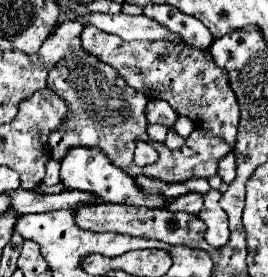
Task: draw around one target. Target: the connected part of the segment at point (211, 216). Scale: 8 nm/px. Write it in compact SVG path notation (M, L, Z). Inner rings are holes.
M210 191L204 195L204 209L198 213L198 217L206 223L206 241L212 247L220 247L228 241L230 231L228 231L228 215L218 203L220 191Z

